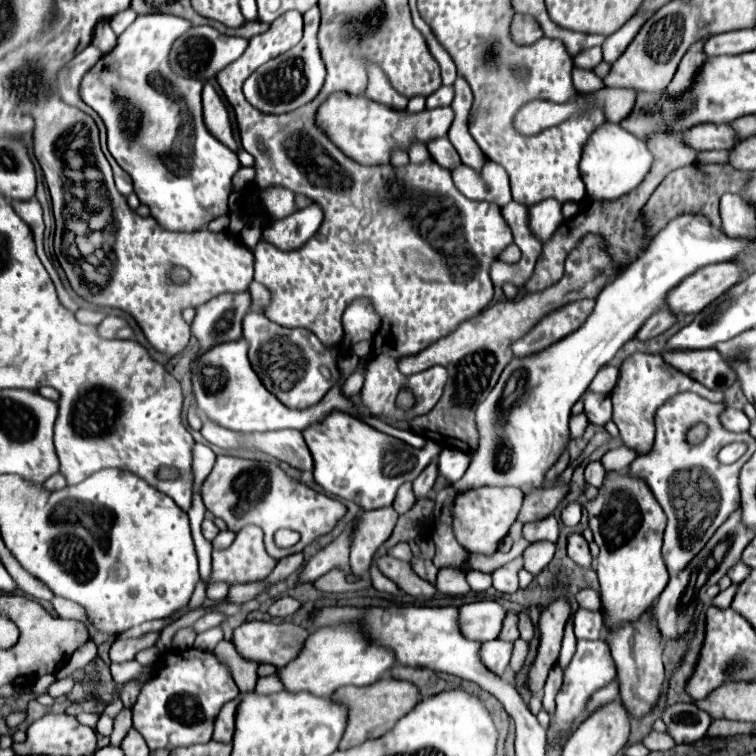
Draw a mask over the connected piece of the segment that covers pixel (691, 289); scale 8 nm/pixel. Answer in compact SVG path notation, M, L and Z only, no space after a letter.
M720 262L700 268L668 294L668 308L676 314L698 314L712 300L720 298L732 284L744 280L746 268L740 262Z

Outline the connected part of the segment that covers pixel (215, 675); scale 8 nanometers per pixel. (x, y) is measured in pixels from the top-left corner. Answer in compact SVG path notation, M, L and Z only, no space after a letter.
M198 648L170 650L160 656L152 678L140 690L132 706L134 728L142 734L150 750L170 750L212 740L214 720L220 708L240 696L230 668L214 654Z

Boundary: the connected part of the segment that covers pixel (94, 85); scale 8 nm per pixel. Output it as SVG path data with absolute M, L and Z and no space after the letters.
M148 14L148 16L138 16L130 28L126 32L122 32L118 36L118 44L112 52L108 52L106 56L102 56L102 60L96 62L96 66L92 66L82 84L80 84L80 96L82 100L92 108L96 110L96 114L104 120L106 124L106 130L108 130L108 150L110 154L114 156L114 160L120 164L120 168L124 172L130 174L132 182L134 182L134 192L136 196L140 198L142 204L146 204L152 212L152 216L158 220L158 224L166 230L182 230L182 232L192 232L192 230L200 230L200 228L206 228L208 222L212 222L214 218L226 214L228 210L228 196L230 196L230 180L232 176L236 174L236 170L240 168L240 162L238 162L238 156L232 154L232 150L224 144L220 144L210 132L208 128L204 126L204 120L202 120L202 102L200 102L200 92L202 92L202 82L196 80L196 78L182 78L182 76L176 76L172 74L172 68L168 64L168 52L172 48L172 44L184 34L188 32L188 28L192 28L190 20L184 20L182 16L174 16L174 14Z

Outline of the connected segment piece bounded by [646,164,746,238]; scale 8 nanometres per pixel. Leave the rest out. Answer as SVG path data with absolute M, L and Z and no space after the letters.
M690 164L680 170L670 172L662 184L654 190L646 204L646 214L650 214L650 230L648 236L652 238L660 228L666 226L668 220L680 216L680 214L704 214L710 218L714 226L720 226L720 214L718 214L718 200L724 192L738 194L744 186L746 174L728 166L728 164Z

